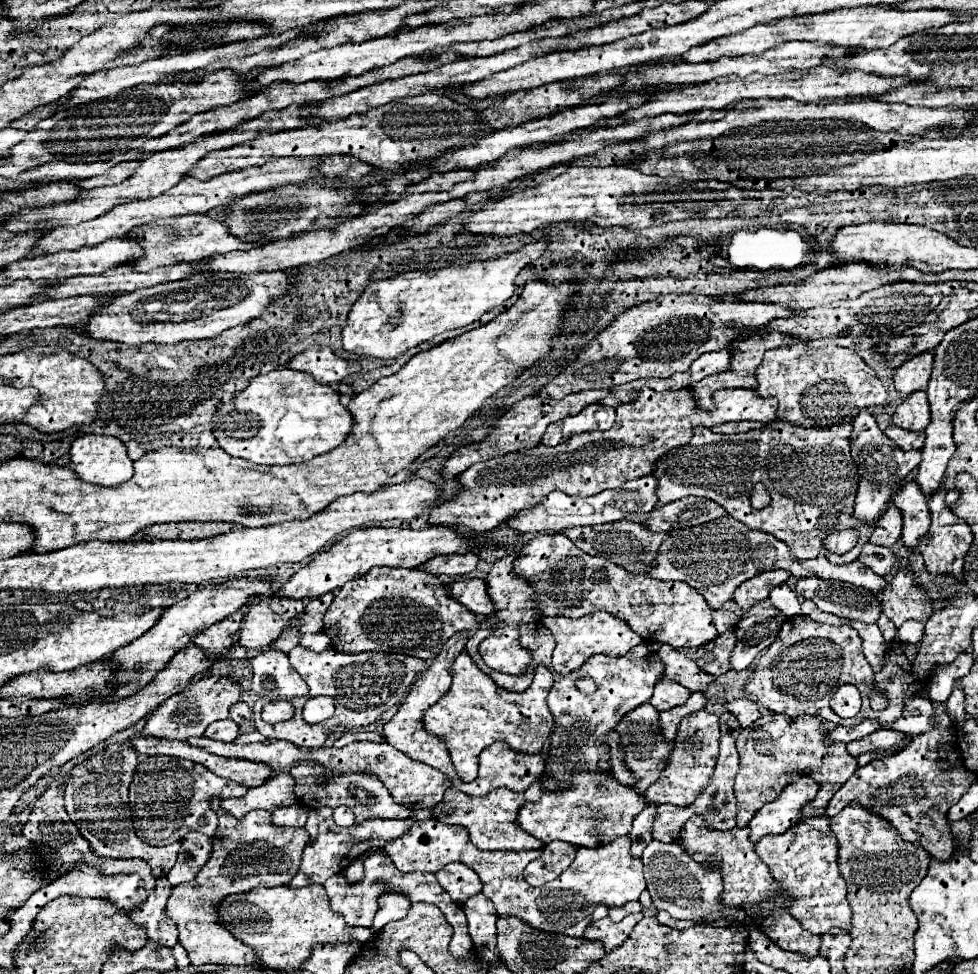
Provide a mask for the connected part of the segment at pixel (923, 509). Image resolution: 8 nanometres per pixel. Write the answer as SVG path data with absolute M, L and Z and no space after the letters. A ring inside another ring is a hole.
M912 480L910 484L904 484L902 490L894 496L894 504L904 516L902 544L906 548L916 548L918 540L928 532L928 526L930 526L926 496L920 490L920 486Z

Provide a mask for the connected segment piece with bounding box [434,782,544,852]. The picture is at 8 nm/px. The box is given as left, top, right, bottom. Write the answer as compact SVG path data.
M534 782L528 790L516 794L505 787L496 788L486 796L466 796L464 792L458 792L454 786L446 790L442 802L434 806L434 816L444 824L462 824L470 832L470 840L480 850L540 850L544 844L530 836L528 832L520 830L516 826L518 810L526 802L537 802L540 800L542 790L538 782Z

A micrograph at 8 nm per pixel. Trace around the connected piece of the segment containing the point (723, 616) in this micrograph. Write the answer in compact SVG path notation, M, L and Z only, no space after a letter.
M724 608L712 610L712 618L714 618L714 626L716 626L718 634L734 628L736 622L738 622L738 616L736 616L732 610L724 610Z

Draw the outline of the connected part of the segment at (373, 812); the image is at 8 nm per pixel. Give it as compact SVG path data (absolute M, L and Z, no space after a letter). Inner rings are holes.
M300 764L300 766L292 766L290 774L295 778L296 785L294 791L298 798L298 803L308 806L309 798L316 806L328 807L335 809L338 806L350 806L352 812L356 814L356 822L362 822L370 816L380 816L380 818L408 818L410 810L396 804L390 798L390 792L386 790L386 786L368 774L342 774L342 776L328 776L322 772L322 768L316 768L314 764ZM325 776L329 782L322 786L317 783L316 779Z

